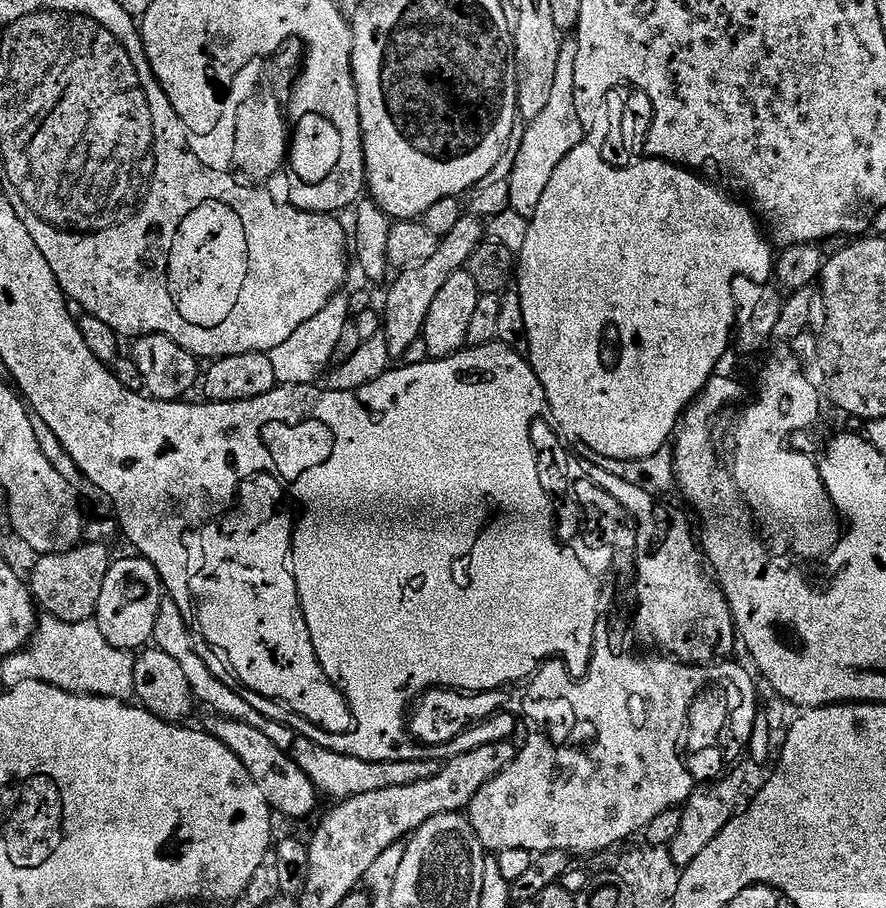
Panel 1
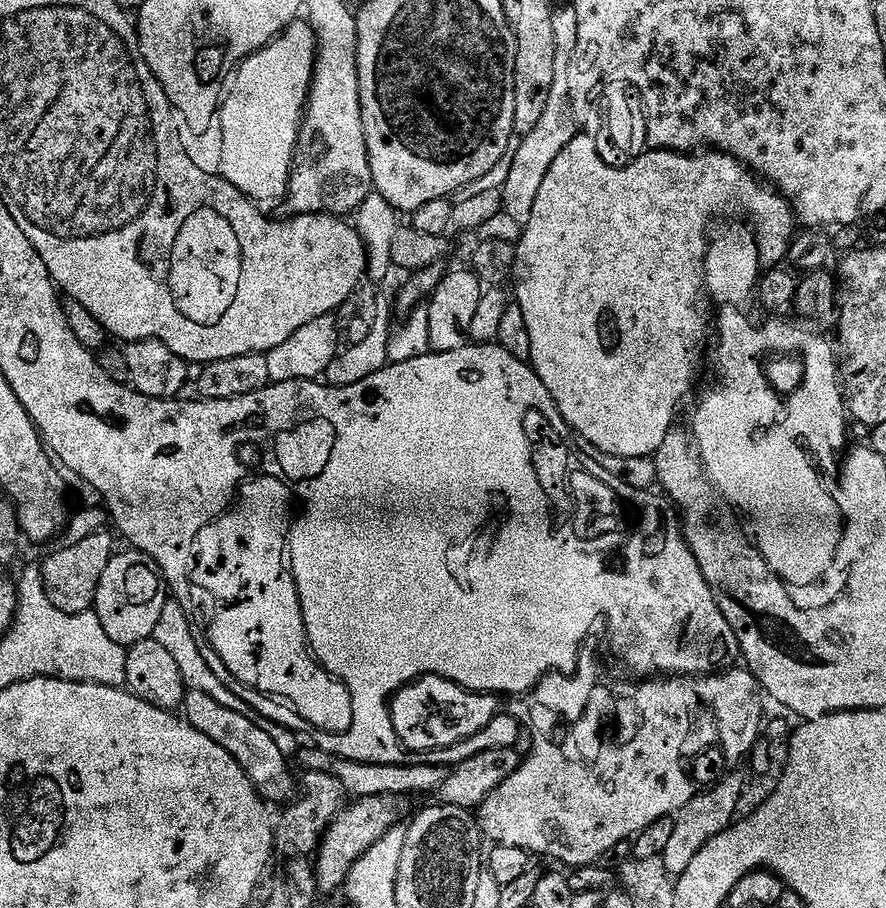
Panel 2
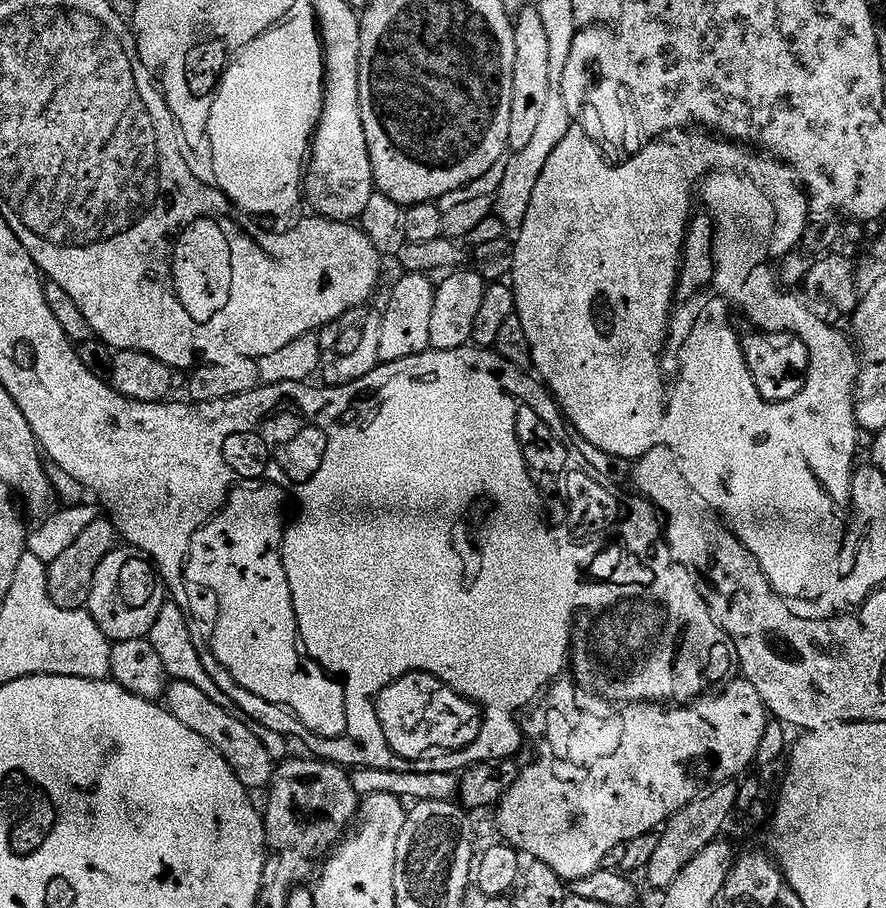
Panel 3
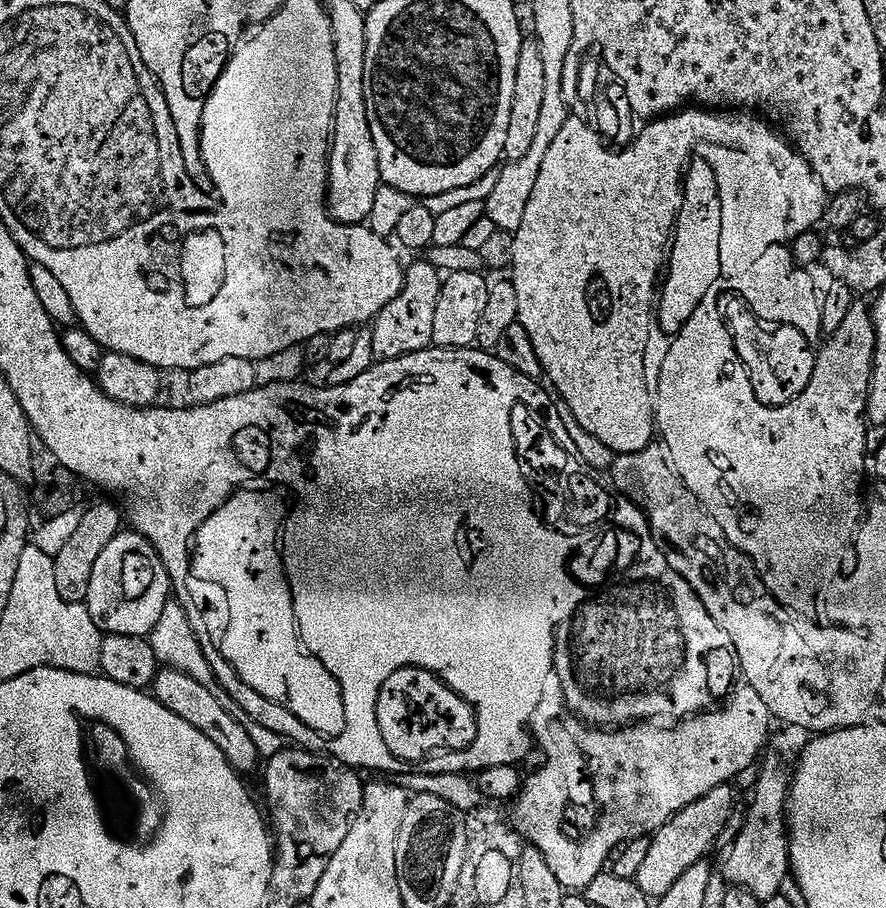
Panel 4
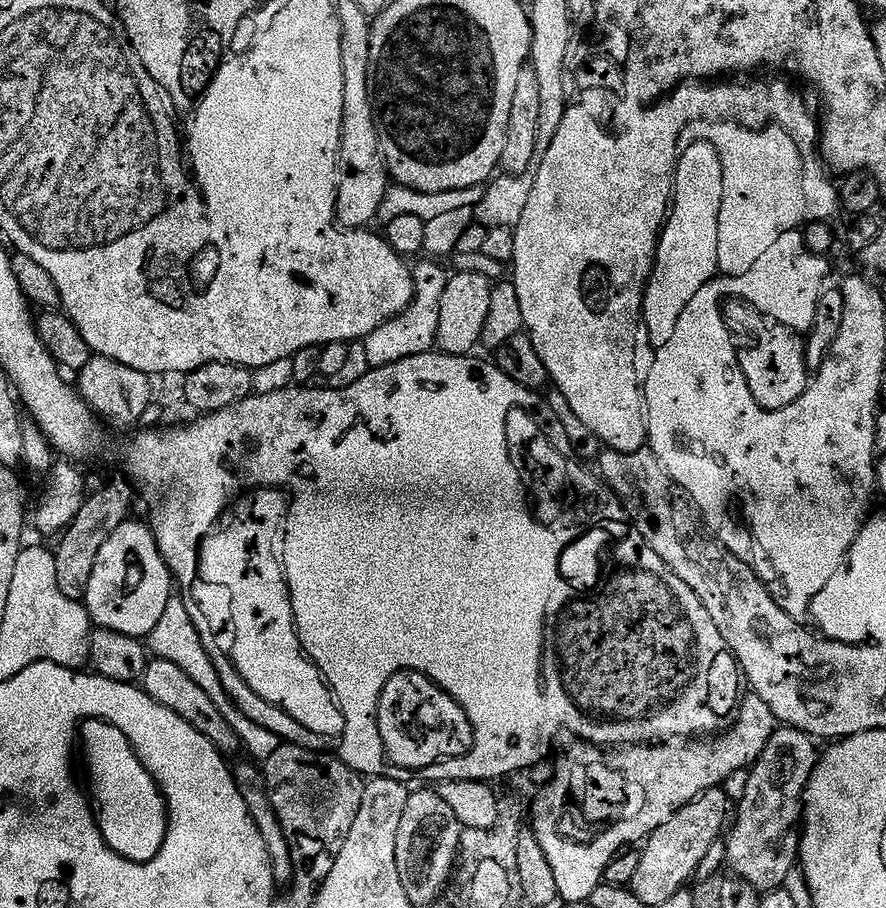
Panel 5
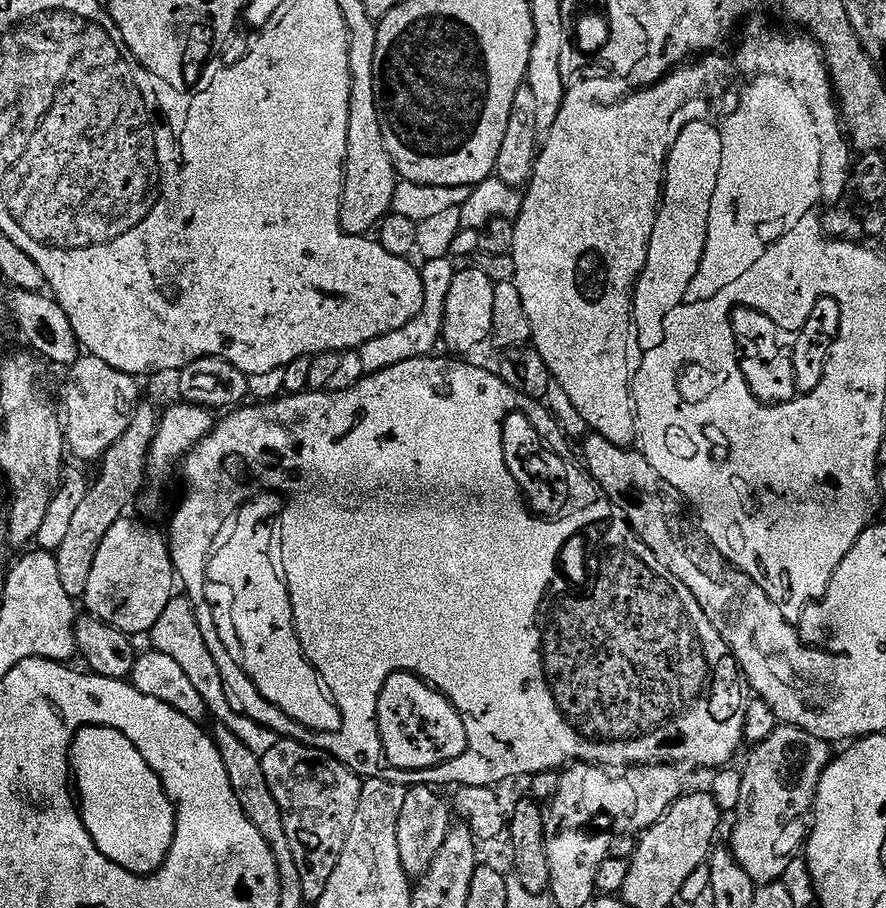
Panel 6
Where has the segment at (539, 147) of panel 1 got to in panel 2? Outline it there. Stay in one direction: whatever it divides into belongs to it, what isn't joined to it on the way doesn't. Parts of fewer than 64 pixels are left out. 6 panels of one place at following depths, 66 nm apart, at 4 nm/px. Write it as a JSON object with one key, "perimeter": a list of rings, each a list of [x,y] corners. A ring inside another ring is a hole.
{"perimeter":[[[557,7],[552,14],[552,25],[554,26],[554,87],[550,90],[550,99],[546,102],[546,110],[542,113],[538,126],[534,126],[530,134],[522,137],[518,152],[514,154],[514,166],[511,167],[502,189],[504,213],[522,226],[528,224],[530,214],[534,214],[538,189],[541,188],[550,166],[554,166],[554,158],[558,158],[558,154],[562,154],[562,150],[566,150],[566,146],[570,146],[572,139],[578,135],[568,81],[570,58],[574,54],[574,46],[578,46],[578,14],[575,7]]]}

